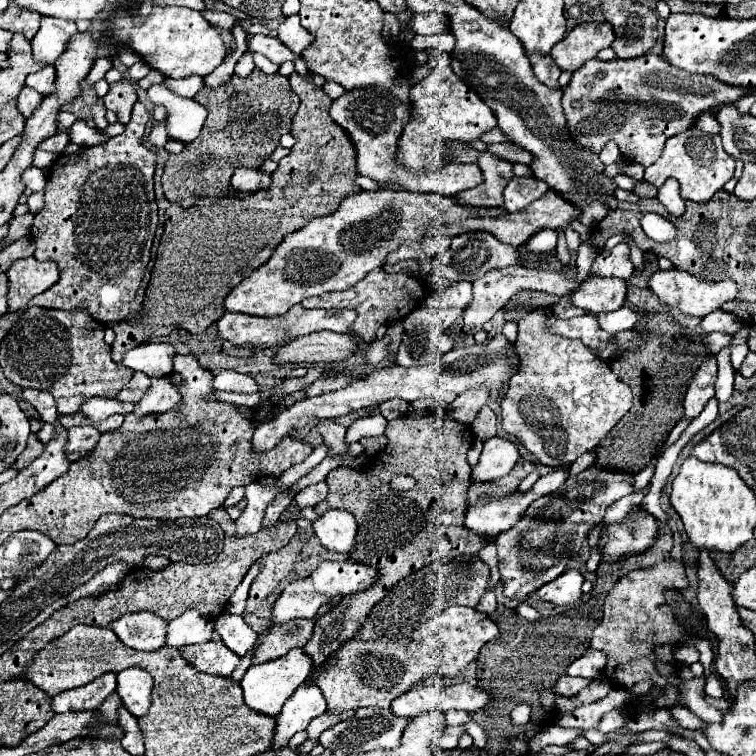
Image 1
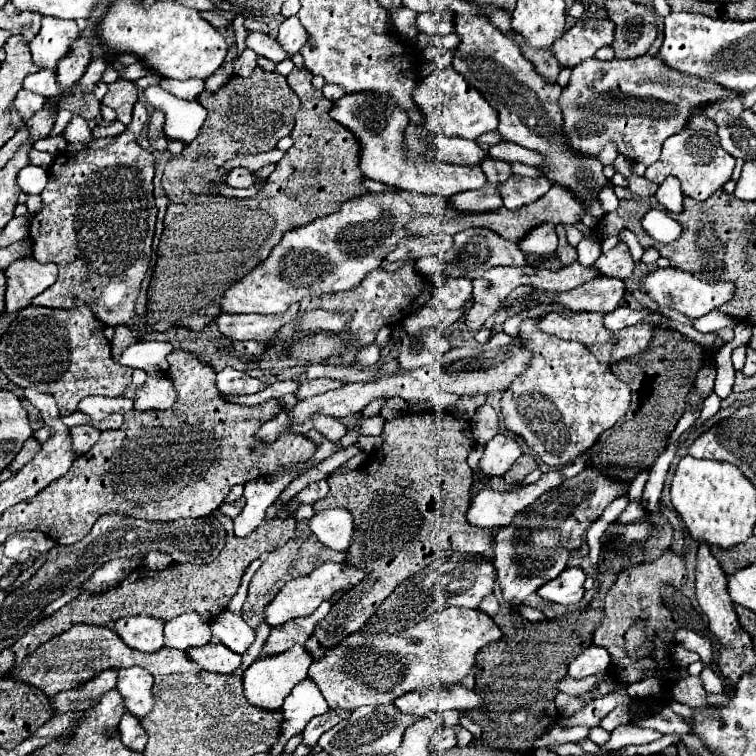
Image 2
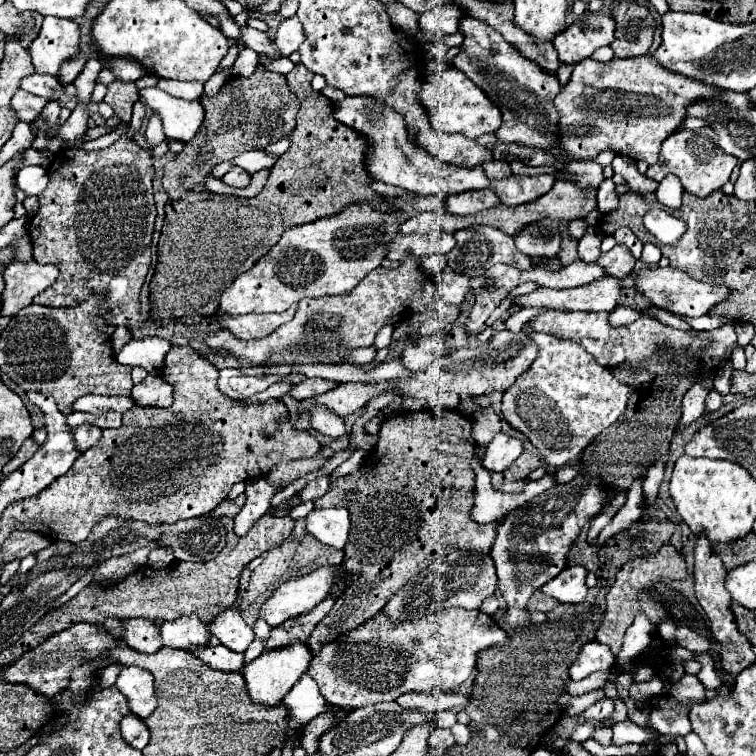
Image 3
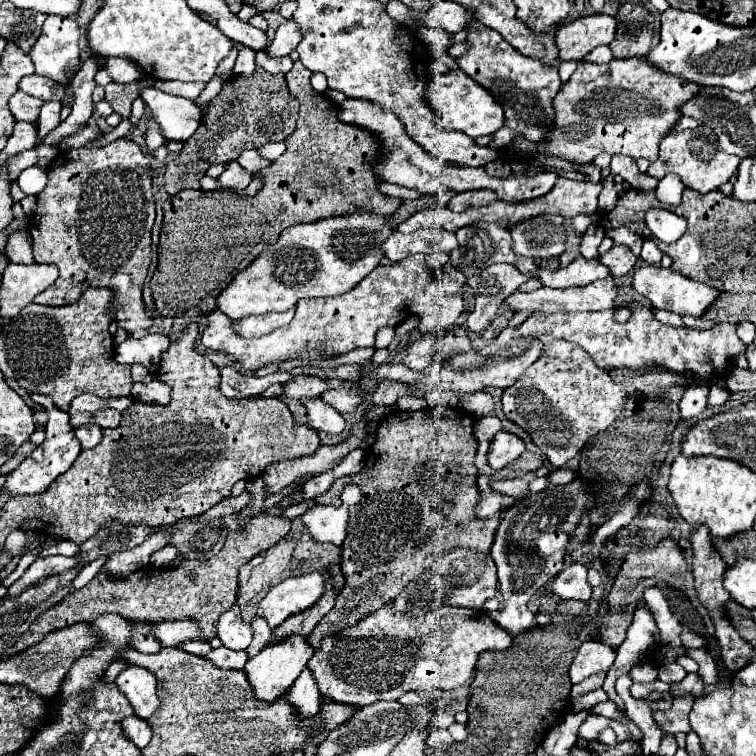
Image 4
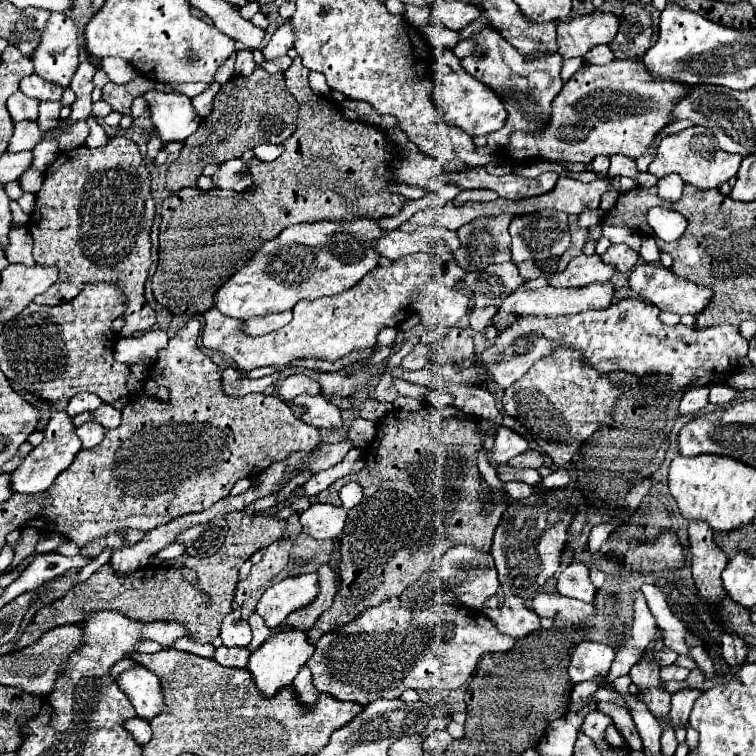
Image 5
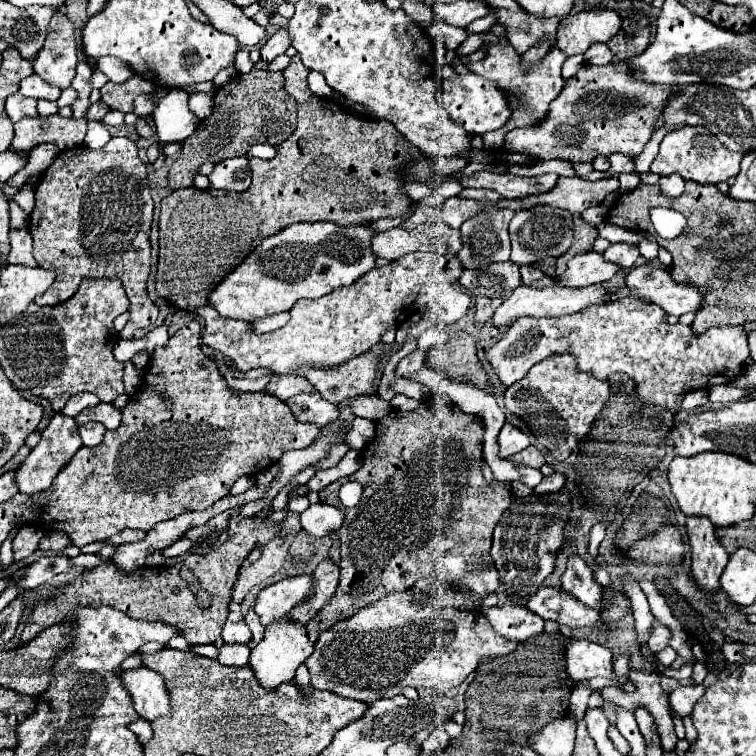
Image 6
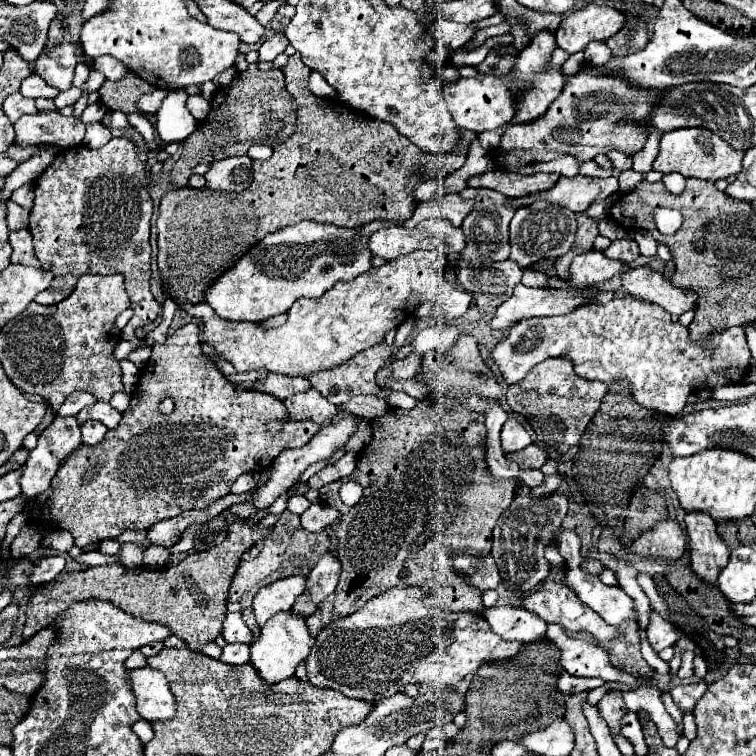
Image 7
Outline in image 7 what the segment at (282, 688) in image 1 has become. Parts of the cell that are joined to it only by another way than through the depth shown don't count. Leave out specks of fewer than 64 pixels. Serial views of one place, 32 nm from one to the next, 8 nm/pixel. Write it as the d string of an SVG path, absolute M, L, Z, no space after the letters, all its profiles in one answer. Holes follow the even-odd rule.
M286 610L274 614L260 630L260 636L250 644L250 662L258 670L258 674L270 684L280 682L284 678L294 676L294 670L300 662L306 660L312 648L312 636L308 634L306 616L300 616L296 610Z

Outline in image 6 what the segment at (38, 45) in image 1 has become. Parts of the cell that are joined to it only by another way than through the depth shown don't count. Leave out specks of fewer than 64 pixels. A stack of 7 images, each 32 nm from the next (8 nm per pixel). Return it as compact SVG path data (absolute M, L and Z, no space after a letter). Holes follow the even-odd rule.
M56 12L48 28L44 48L38 52L34 60L34 72L48 84L64 90L72 84L76 64L78 58L72 24L64 12Z

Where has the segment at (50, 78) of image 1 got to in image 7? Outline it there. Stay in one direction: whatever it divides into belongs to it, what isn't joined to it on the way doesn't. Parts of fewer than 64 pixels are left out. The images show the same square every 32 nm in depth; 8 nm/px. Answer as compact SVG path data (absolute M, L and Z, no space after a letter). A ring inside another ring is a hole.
M32 72L28 78L22 80L20 94L26 98L40 98L40 96L42 98L56 98L58 90L52 88L50 84L46 84L42 76L36 76L36 72Z

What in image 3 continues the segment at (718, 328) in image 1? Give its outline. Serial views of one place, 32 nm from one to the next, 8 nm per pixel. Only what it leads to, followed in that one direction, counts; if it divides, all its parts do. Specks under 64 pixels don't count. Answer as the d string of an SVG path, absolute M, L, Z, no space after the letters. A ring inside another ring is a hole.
M702 316L702 318L686 318L686 324L694 330L714 330L718 326L722 326L726 320L722 320L720 316Z

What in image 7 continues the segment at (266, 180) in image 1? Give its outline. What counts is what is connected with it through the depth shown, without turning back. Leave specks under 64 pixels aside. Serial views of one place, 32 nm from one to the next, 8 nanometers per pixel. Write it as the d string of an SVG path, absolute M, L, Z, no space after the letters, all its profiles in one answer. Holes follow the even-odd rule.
M234 156L216 160L204 174L206 186L224 192L242 192L252 184L252 164L250 156Z

